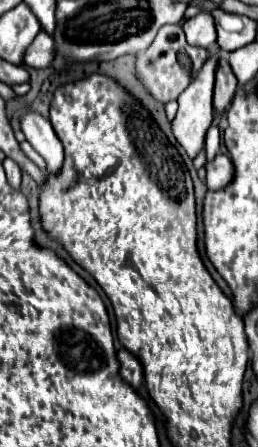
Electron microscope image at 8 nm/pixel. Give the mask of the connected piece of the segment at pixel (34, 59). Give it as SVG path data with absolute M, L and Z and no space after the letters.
M40 31L38 37L36 37L36 39L32 41L32 45L28 47L26 55L24 55L24 65L36 67L36 69L50 67L50 65L54 63L54 57L56 57L54 39L52 39L46 31Z

